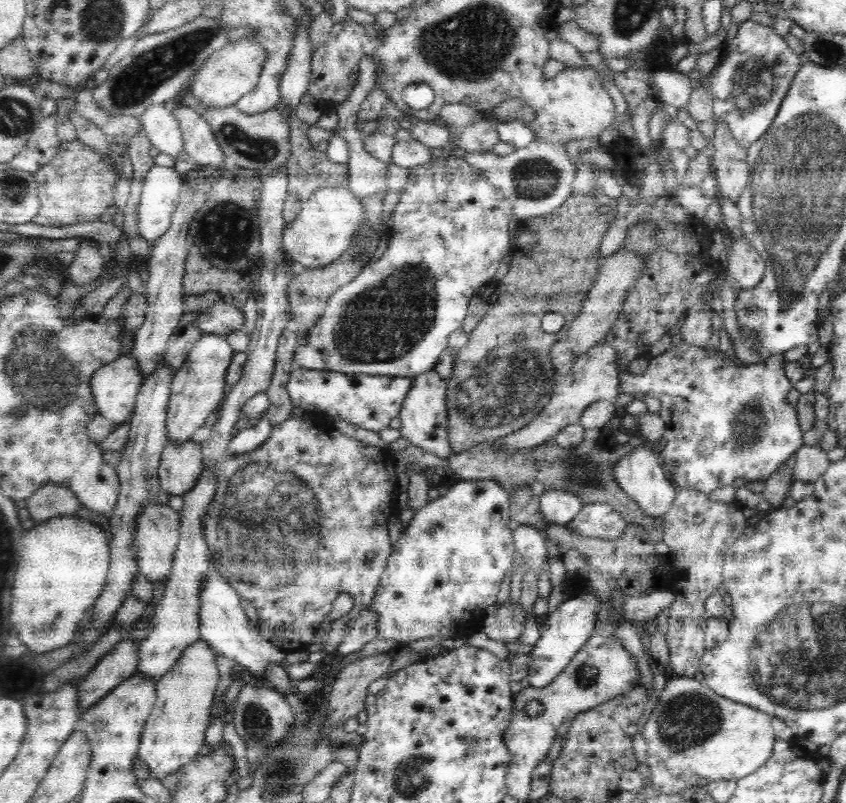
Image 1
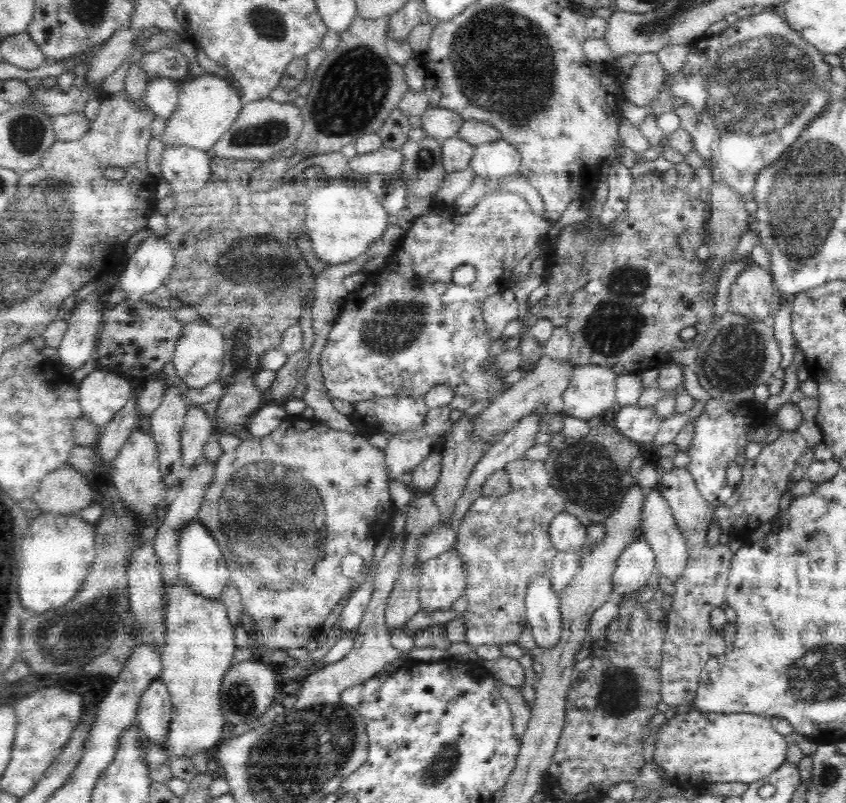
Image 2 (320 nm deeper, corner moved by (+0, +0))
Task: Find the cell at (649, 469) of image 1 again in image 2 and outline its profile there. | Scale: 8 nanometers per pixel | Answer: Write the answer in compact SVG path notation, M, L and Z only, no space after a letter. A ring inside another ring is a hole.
M654 487L648 489L646 490L646 502L644 502L644 508L640 515L642 515L643 535L655 554L656 570L661 576L669 578L670 582L676 583L676 580L684 574L686 564L688 564L688 545L686 545L683 533L676 525L669 502Z

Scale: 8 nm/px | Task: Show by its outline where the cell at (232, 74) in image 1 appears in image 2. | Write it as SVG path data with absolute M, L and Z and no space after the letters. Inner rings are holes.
M213 73L198 75L180 85L178 106L165 122L164 134L160 139L165 146L191 146L211 154L214 144L230 130L243 105L242 95L226 79Z

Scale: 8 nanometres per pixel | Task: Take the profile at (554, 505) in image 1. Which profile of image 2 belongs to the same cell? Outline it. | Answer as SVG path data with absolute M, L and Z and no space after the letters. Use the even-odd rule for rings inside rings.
M560 512L552 521L549 535L557 552L572 552L589 545L586 527L569 512Z

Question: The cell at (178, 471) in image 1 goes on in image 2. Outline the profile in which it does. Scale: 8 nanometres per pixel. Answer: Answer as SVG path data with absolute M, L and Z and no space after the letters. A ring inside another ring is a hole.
M188 406L184 422L180 432L182 459L185 466L193 468L203 460L204 446L210 434L218 429L214 419L208 417L200 406Z

